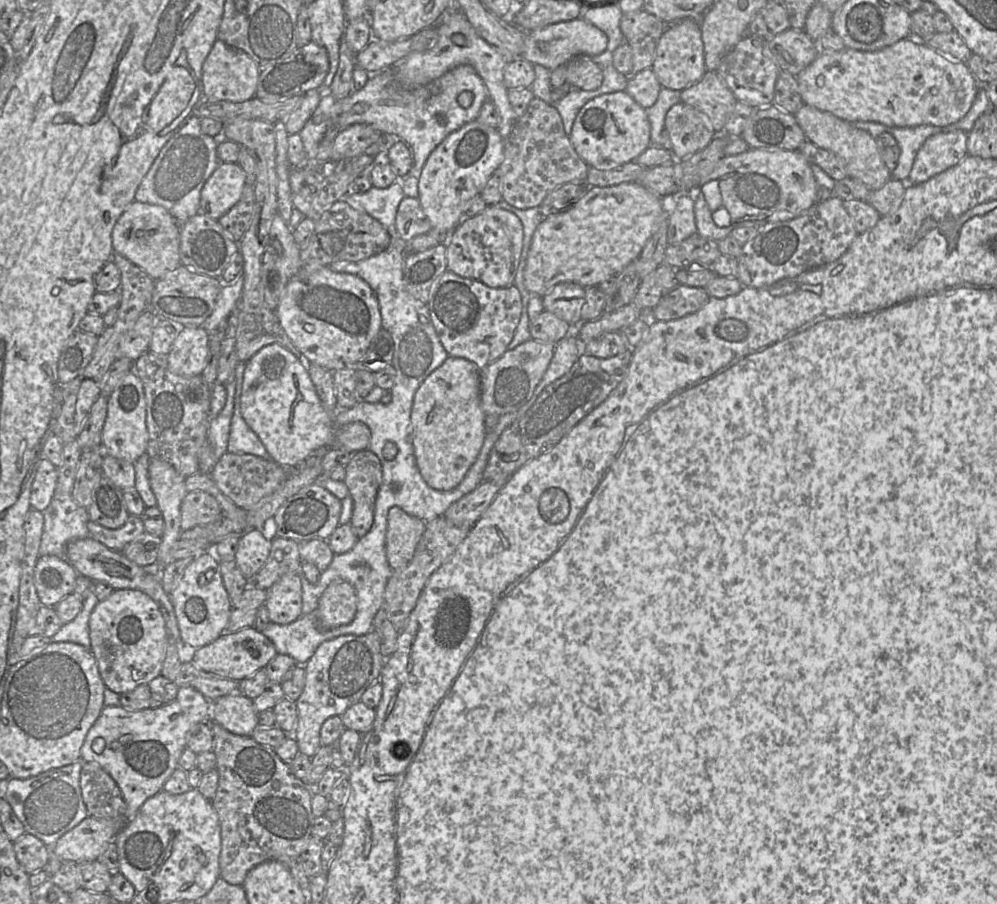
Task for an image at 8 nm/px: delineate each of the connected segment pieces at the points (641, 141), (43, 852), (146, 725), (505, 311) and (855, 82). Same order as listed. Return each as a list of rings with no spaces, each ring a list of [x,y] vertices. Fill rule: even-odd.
[[[619,91],[595,97],[580,109],[572,127],[570,141],[589,167],[610,170],[636,161],[651,146],[650,134],[646,109],[626,91]]]
[[[25,833],[13,842],[16,858],[21,867],[31,874],[45,869],[49,860],[49,847],[36,836]]]
[[[179,687],[174,701],[158,708],[128,710],[123,706],[104,706],[99,718],[90,728],[81,748],[84,762],[101,765],[118,784],[125,803],[126,818],[130,821],[144,802],[163,790],[164,783],[179,768],[179,758],[186,747],[186,735],[197,723],[211,720],[212,701],[192,687]]]
[[[446,270],[435,281],[427,306],[436,334],[449,356],[467,359],[483,369],[508,350],[520,321],[522,298],[514,285],[491,288]]]
[[[908,37],[878,51],[821,51],[817,58],[795,76],[804,104],[855,123],[876,122],[889,127],[932,125],[944,127],[956,123],[970,110],[980,84],[967,65],[930,48],[924,42]]]

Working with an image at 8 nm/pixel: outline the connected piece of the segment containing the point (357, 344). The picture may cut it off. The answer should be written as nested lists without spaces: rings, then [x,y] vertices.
[[[302,264],[299,272],[287,283],[275,314],[301,356],[308,363],[316,364],[330,372],[344,368],[357,370],[358,362],[364,357],[371,341],[381,328],[378,300],[367,282],[354,274],[331,271],[328,266],[305,271]]]

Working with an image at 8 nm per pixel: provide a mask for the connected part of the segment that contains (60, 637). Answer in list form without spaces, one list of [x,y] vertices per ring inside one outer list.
[[[90,592],[83,601],[79,614],[72,621],[63,624],[60,630],[51,637],[51,642],[73,642],[90,649],[89,619],[98,602],[94,592]]]

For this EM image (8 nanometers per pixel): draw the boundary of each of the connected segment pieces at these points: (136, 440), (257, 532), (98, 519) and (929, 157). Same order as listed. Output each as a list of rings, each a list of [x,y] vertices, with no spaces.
[[[129,372],[108,397],[107,415],[102,429],[102,448],[105,454],[135,463],[146,453],[148,441],[143,384],[134,372]]]
[[[251,529],[240,537],[235,562],[247,579],[257,574],[265,565],[270,548],[271,541],[261,529]]]
[[[105,475],[94,489],[87,511],[90,520],[110,529],[123,526],[130,515],[123,490]]]
[[[951,131],[930,136],[919,149],[908,177],[909,184],[921,184],[957,165],[967,155],[968,133]]]

